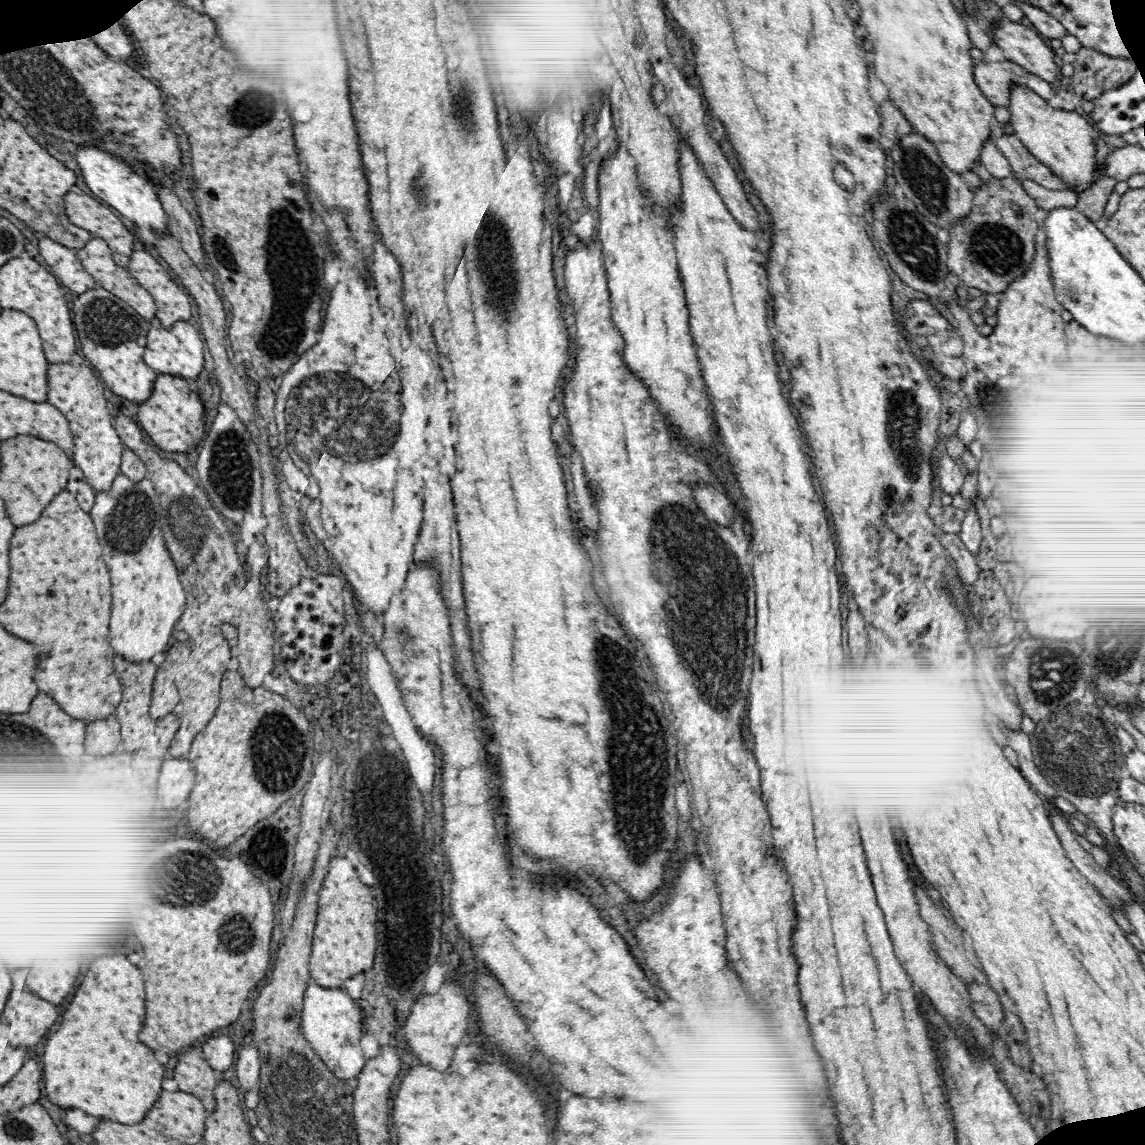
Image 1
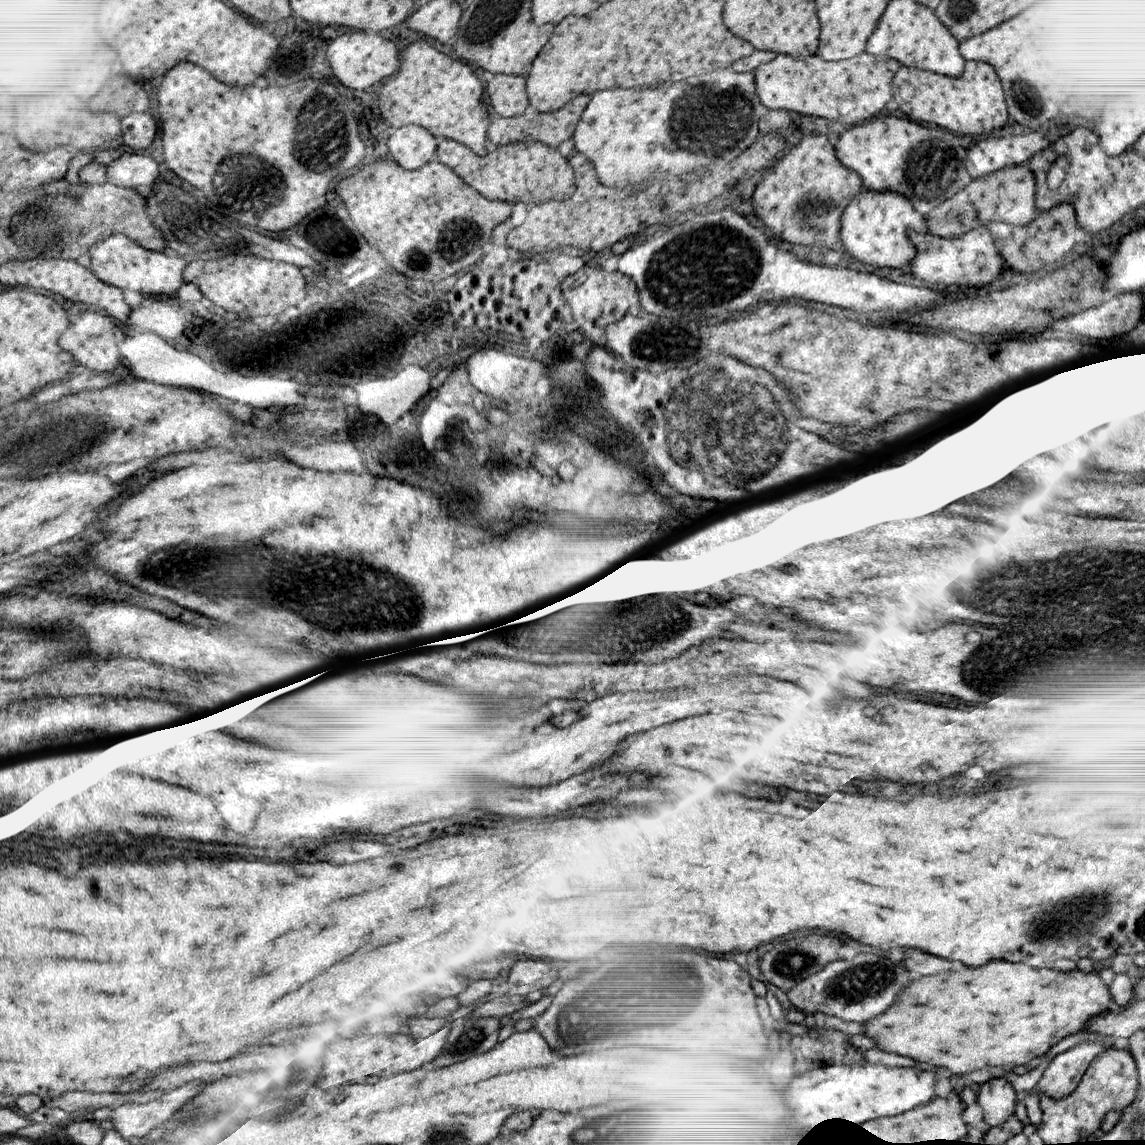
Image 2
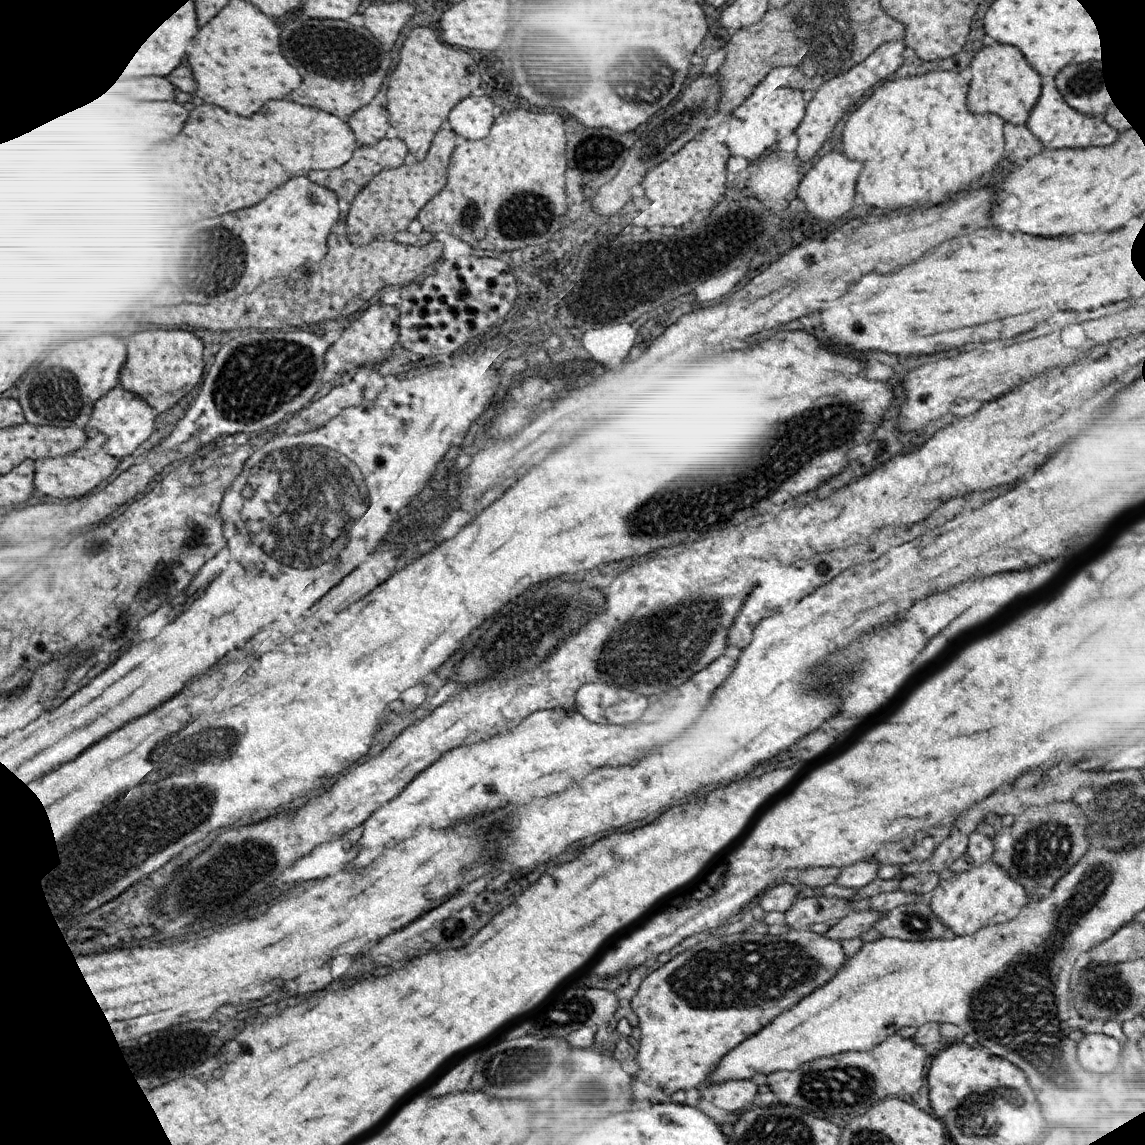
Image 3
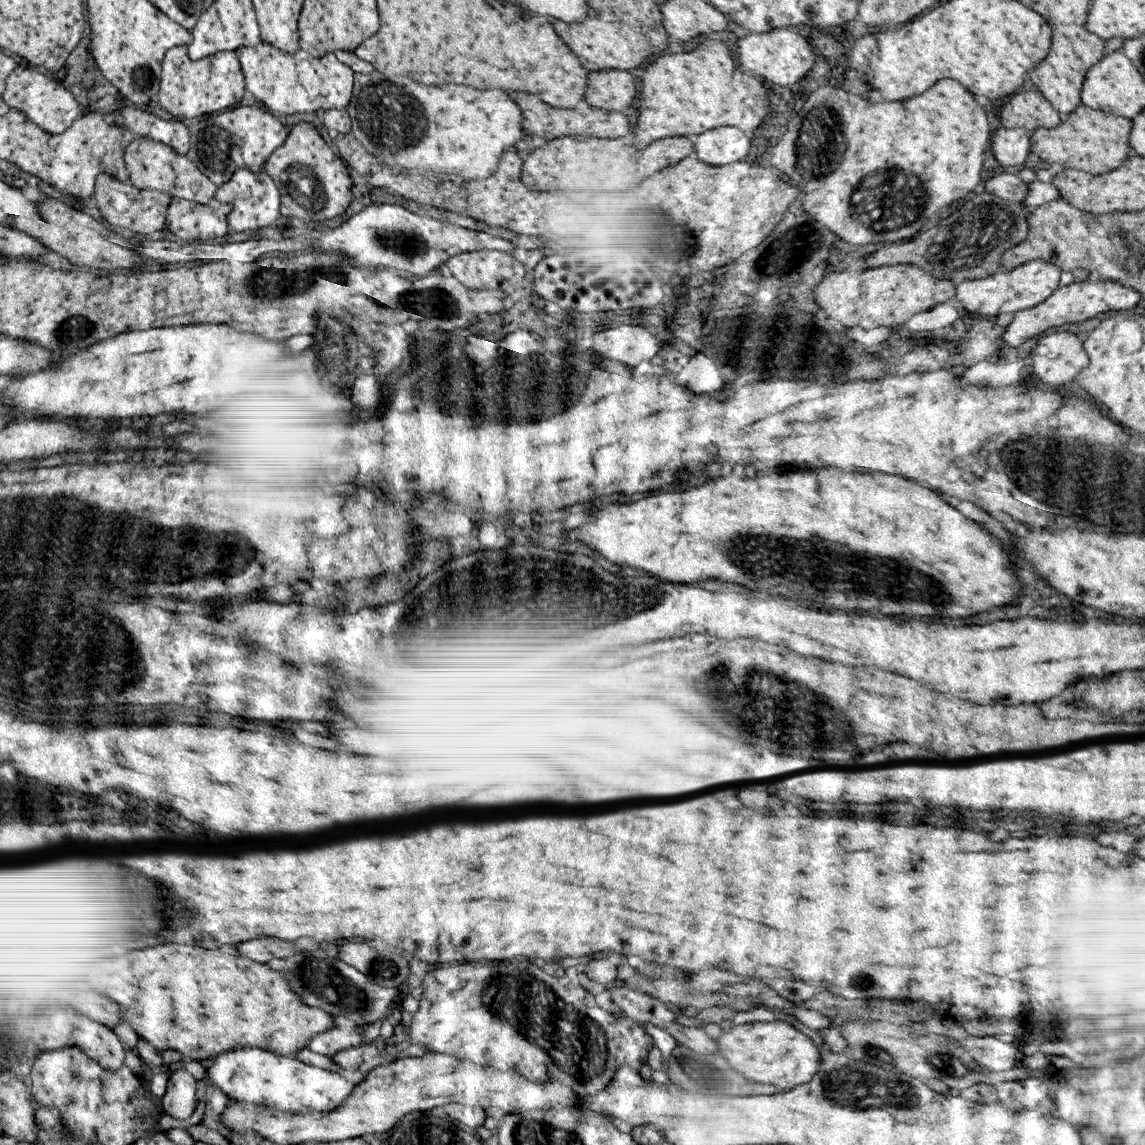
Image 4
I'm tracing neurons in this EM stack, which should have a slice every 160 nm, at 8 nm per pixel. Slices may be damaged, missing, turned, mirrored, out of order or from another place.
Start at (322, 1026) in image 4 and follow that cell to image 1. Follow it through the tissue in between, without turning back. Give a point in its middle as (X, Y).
(919, 32)

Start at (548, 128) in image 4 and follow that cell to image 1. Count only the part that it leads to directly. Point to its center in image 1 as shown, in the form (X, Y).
(134, 708)

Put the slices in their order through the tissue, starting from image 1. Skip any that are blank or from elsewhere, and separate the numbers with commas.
1, 3, 2, 4

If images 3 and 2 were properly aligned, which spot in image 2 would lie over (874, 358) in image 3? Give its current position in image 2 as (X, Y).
(140, 516)

